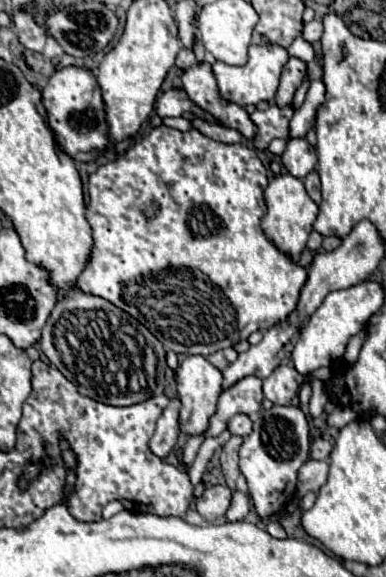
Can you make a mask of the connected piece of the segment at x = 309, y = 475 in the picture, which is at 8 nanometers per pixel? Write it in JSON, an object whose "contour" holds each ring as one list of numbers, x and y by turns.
{"contour":[[310,458,298,470,298,496,304,496,308,492,316,494,320,486,326,482,326,476,328,476,328,464]]}

